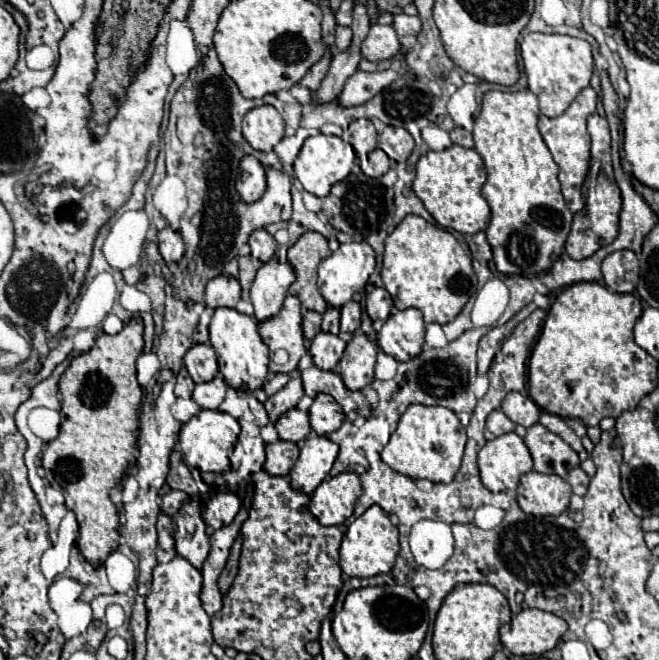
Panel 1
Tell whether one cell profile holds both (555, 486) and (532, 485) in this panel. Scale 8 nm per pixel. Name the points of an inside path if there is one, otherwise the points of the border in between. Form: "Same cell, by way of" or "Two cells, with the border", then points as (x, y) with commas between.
Same cell, by way of (534, 490)

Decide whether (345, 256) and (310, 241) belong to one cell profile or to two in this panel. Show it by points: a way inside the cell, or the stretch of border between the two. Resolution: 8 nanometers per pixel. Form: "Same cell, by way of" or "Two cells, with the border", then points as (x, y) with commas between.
Two cells, with the border (329, 306), (318, 291), (317, 270), (320, 261), (329, 257), (333, 252)

